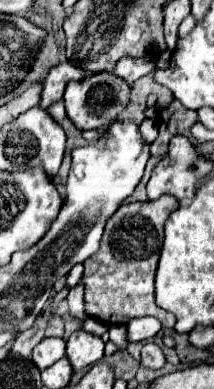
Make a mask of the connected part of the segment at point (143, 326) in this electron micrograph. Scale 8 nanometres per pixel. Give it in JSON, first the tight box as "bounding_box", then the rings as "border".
{"bounding_box":[126,316,162,342],"border":[[[152,316],[136,318],[126,324],[126,340],[128,342],[144,342],[152,336],[156,336],[162,330],[162,324]]]}

